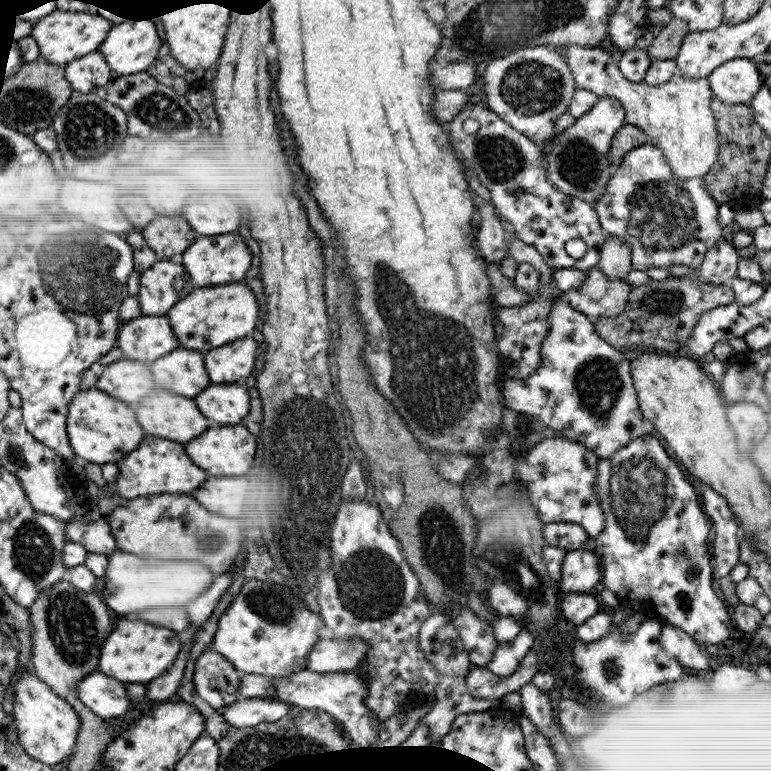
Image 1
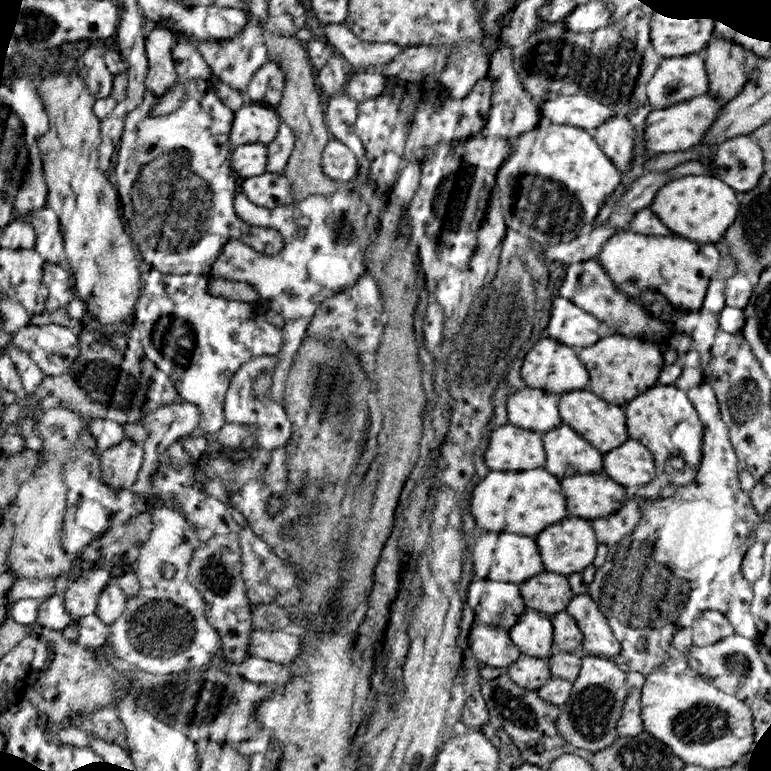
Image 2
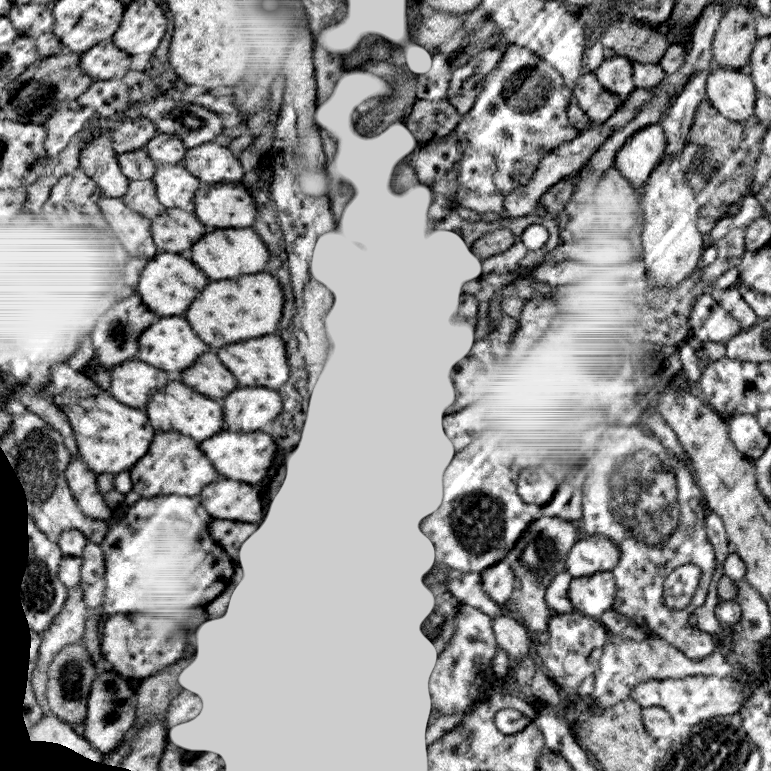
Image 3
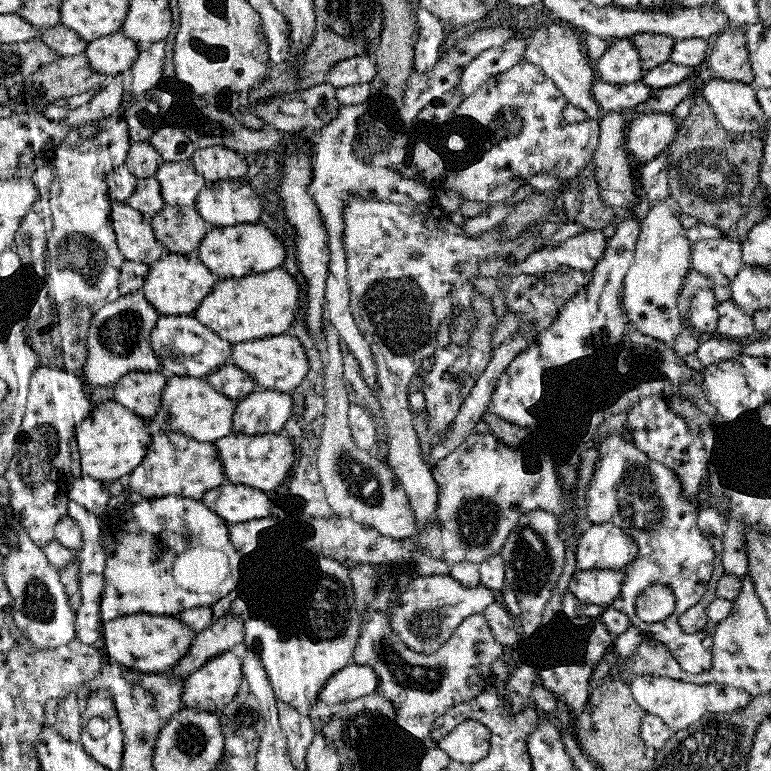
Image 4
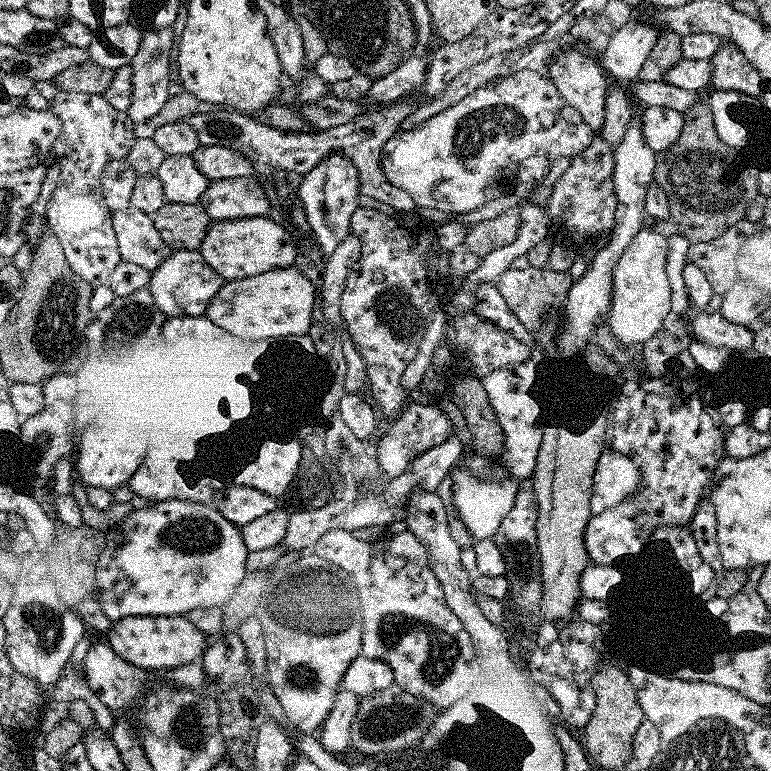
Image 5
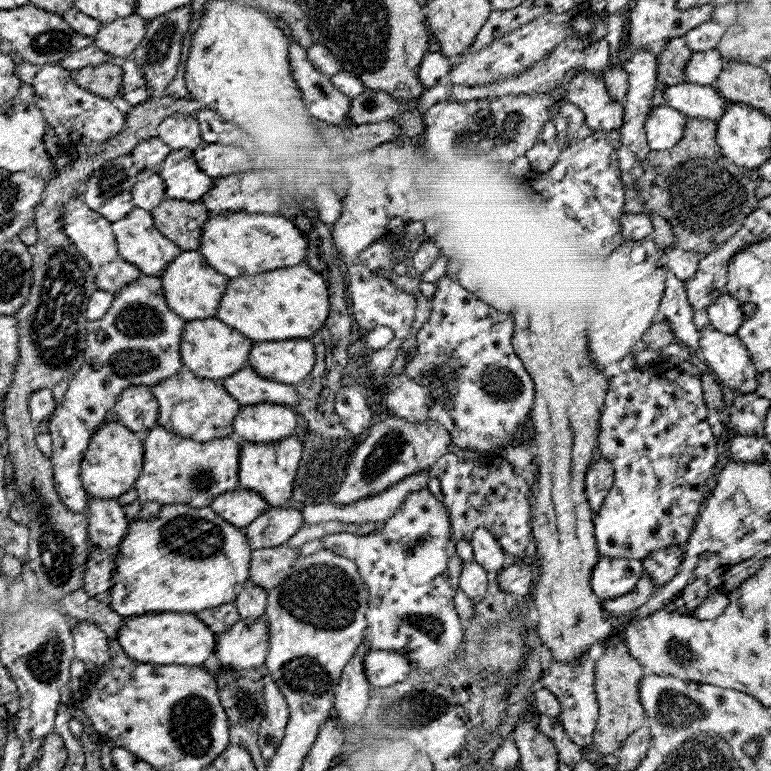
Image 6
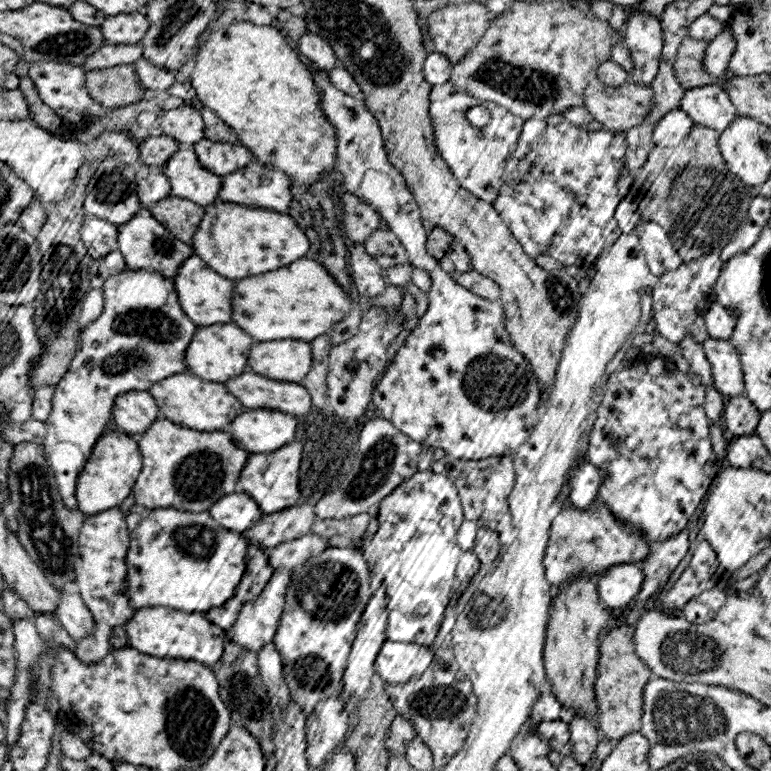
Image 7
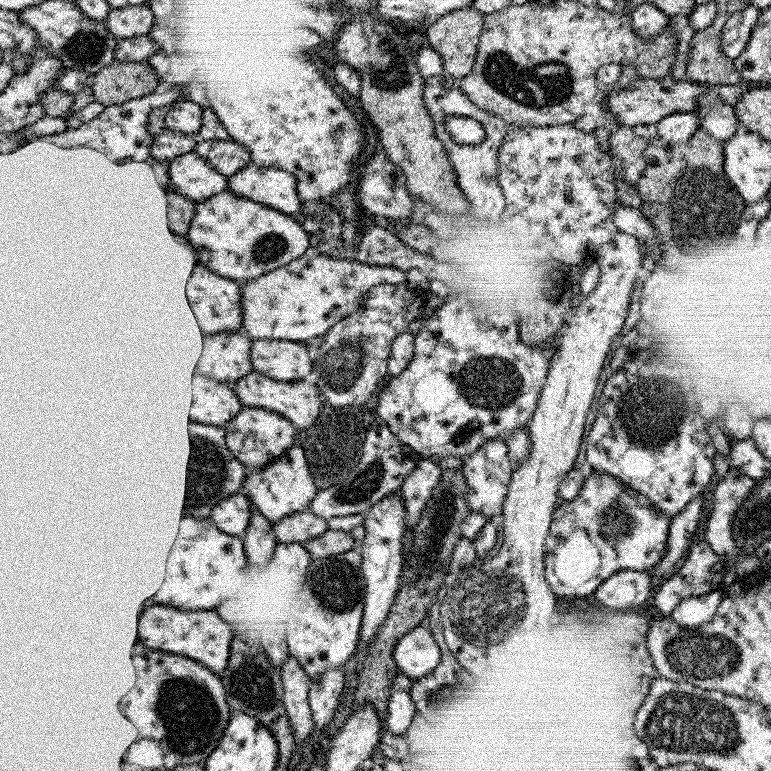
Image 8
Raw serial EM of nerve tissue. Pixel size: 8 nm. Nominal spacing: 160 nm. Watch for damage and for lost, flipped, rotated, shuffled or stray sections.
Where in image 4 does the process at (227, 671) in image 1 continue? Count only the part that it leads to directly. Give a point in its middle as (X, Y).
(300, 734)

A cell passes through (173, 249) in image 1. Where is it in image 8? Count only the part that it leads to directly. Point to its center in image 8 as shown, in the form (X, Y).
(177, 213)

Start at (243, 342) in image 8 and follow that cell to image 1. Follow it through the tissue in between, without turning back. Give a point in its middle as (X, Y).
(147, 338)

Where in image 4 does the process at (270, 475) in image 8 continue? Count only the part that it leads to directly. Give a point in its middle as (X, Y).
(264, 461)

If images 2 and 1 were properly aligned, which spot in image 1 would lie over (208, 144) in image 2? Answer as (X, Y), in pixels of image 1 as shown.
(626, 565)

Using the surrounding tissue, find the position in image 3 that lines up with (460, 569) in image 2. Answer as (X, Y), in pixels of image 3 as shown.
(261, 232)

